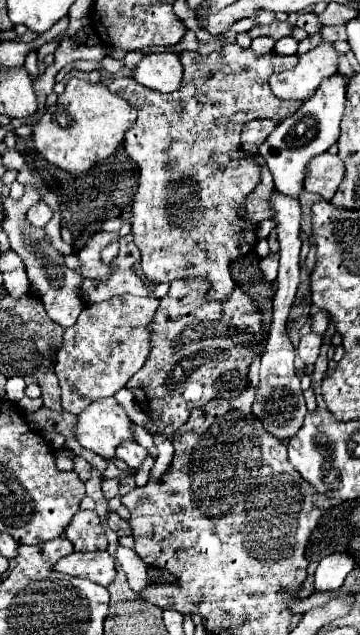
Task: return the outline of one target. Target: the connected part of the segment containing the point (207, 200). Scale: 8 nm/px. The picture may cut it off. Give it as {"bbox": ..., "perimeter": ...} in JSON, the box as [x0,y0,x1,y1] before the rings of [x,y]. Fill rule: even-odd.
{"bbox":[109,43,301,301],"perimeter":[[[227,43],[223,47],[223,51],[215,51],[211,55],[199,55],[199,53],[191,53],[191,51],[183,51],[179,53],[179,59],[181,59],[181,65],[183,65],[183,79],[181,79],[181,87],[173,93],[159,93],[159,91],[153,91],[153,89],[147,89],[143,85],[139,85],[135,79],[127,77],[127,79],[113,79],[113,83],[109,85],[109,91],[119,95],[121,99],[129,101],[135,111],[137,111],[137,119],[135,119],[135,125],[131,125],[125,133],[125,151],[127,155],[137,163],[139,167],[139,187],[137,187],[137,193],[135,193],[135,199],[133,199],[133,219],[131,219],[131,233],[133,233],[133,239],[135,239],[135,245],[139,247],[139,253],[141,253],[141,273],[145,279],[149,279],[151,283],[173,283],[175,279],[187,279],[187,277],[203,277],[209,281],[211,289],[207,291],[207,301],[225,301],[231,297],[231,293],[235,291],[235,281],[231,277],[231,263],[235,259],[239,259],[241,255],[253,251],[255,243],[257,243],[257,225],[251,225],[247,223],[245,219],[239,217],[237,209],[239,205],[243,203],[243,199],[247,197],[249,191],[255,189],[255,185],[259,183],[259,165],[253,161],[251,155],[247,155],[243,149],[241,149],[241,139],[239,139],[239,133],[241,133],[241,127],[247,123],[247,121],[253,121],[253,119],[273,119],[275,123],[283,121],[285,117],[293,115],[299,107],[301,107],[301,101],[281,101],[277,99],[271,89],[269,89],[269,77],[277,71],[287,71],[287,69],[293,69],[297,65],[297,55],[291,55],[291,57],[281,57],[277,53],[267,53],[263,57],[257,57],[251,49],[241,49],[237,43],[231,45]]]}

